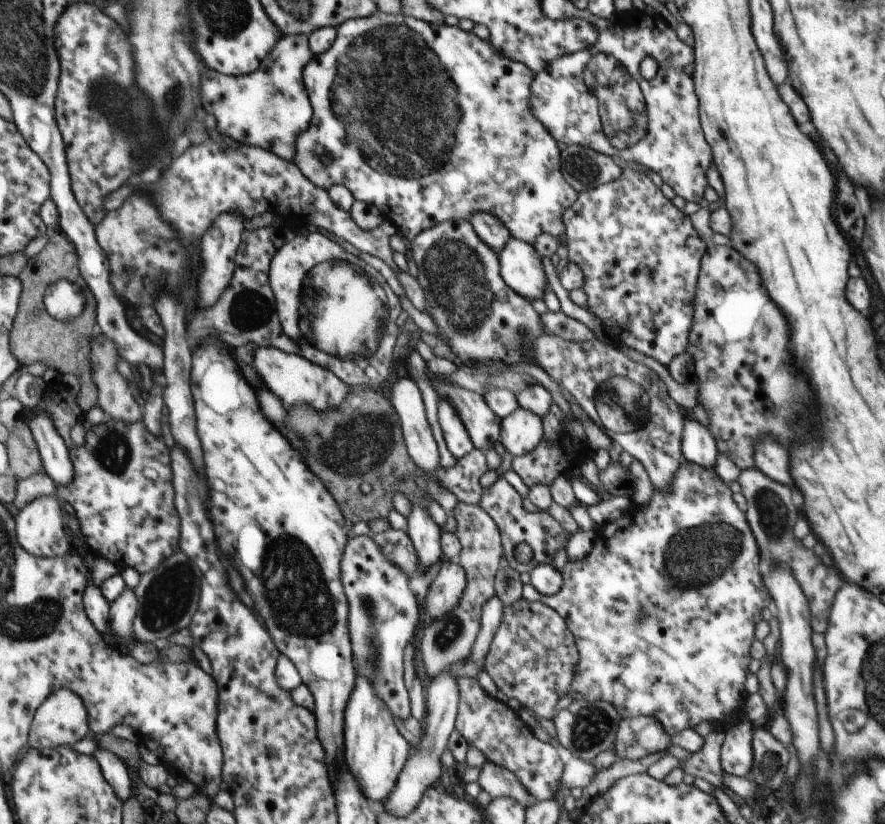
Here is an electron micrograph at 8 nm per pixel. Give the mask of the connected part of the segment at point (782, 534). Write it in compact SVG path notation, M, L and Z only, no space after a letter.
M756 468L741 471L737 481L747 500L745 515L754 533L760 556L772 565L785 567L794 575L809 602L811 627L814 631L825 632L836 593L842 589L846 580L842 580L834 568L828 568L822 563L822 559L811 548L810 541L802 541L794 536L792 528L798 520L800 508L792 503L789 486L773 481Z

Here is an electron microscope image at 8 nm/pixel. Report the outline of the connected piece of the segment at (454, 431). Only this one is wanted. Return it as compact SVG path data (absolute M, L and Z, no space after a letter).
M439 398L437 415L446 446L457 460L466 456L475 448L471 436L468 434L460 415L449 401L449 398Z

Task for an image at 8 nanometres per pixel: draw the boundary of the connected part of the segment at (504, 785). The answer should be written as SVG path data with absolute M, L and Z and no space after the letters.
M486 761L476 777L482 790L490 794L492 799L496 797L513 798L524 808L533 805L537 799L524 788L524 785L508 769L499 767Z

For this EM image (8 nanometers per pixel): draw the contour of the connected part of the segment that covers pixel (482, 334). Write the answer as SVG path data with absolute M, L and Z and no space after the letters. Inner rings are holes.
M451 220L420 232L411 242L414 262L418 267L418 280L425 292L427 312L433 318L442 342L446 343L456 358L473 368L473 370L493 375L504 373L512 364L531 362L530 357L524 358L520 348L514 350L510 342L514 342L520 326L526 328L525 333L530 340L535 341L546 333L541 316L534 310L532 303L514 292L504 282L500 274L499 256L477 234L470 221ZM478 364L482 370L474 368Z

